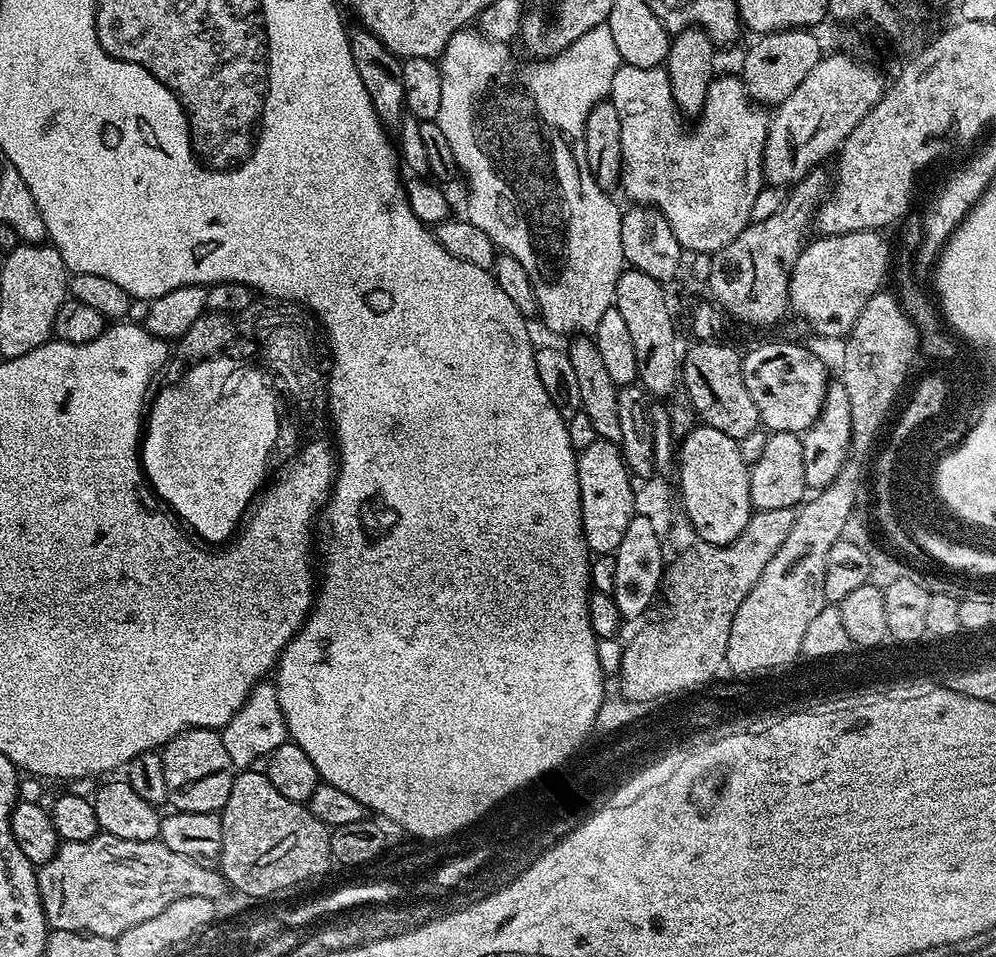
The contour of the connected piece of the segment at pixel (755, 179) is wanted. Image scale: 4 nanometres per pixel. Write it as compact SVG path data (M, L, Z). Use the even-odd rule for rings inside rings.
M621 63L614 74L610 99L618 110L618 118L622 118L620 184L632 199L631 203L657 208L670 224L670 230L674 230L680 247L689 253L715 254L722 246L734 242L753 219L752 207L760 196L760 187L766 184L764 147L770 119L769 113L748 97L743 79L739 75L717 75L708 88L704 109L693 128L683 124L685 121L674 102L670 78L663 67L643 68Z

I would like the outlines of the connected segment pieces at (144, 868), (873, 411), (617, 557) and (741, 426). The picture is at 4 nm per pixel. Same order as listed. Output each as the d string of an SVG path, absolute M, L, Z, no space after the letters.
M100 832L86 842L61 843L50 862L39 865L36 881L49 929L83 933L86 936L105 936L112 940L132 926L162 914L166 906L178 902L180 898L210 898L219 901L226 889L226 881L215 867L205 866L198 860L182 858L182 854L174 854L174 850L170 850L170 846L163 844L159 838L130 842L105 832Z
M879 292L870 298L858 322L843 341L840 382L846 386L846 394L850 399L851 420L851 442L847 458L860 460L865 467L871 461L876 434L887 418L919 349L919 336L912 320L900 307L897 297L886 293Z
M635 516L630 526L626 526L626 535L614 553L615 575L612 590L614 602L618 602L618 610L625 621L638 619L651 606L656 591L662 588L662 581L666 576L663 542L661 534L654 530L653 523L644 516Z
M696 342L693 348L682 356L682 388L688 391L687 403L696 413L701 425L722 430L726 438L739 442L746 434L754 434L761 427L758 407L750 398L743 381L741 353L736 353L728 344L717 342Z

